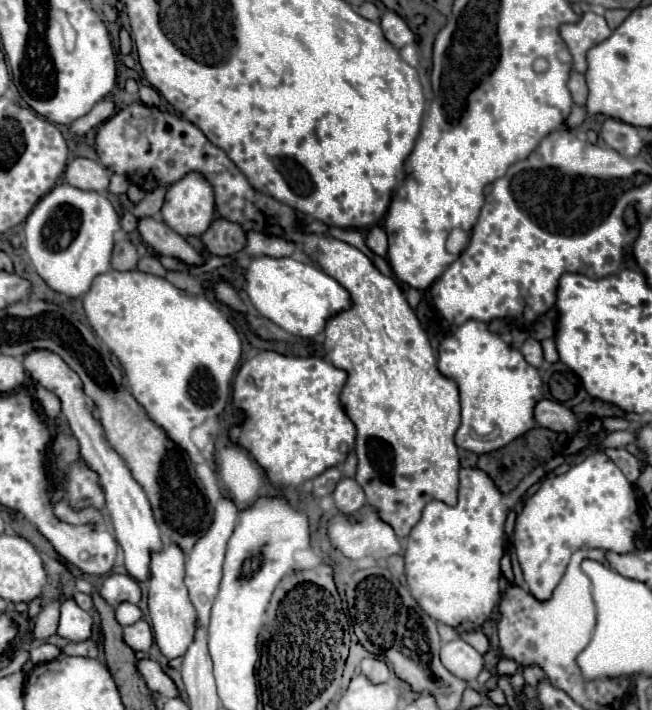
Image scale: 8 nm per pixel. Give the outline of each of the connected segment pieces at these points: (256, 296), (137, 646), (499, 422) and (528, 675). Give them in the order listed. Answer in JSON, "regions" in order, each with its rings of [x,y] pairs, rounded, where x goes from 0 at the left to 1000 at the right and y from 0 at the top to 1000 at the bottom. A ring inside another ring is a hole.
{"regions":[[[[390,363],[377,377],[377,414],[399,445],[460,476],[491,470],[509,445],[540,431],[534,408],[528,408],[509,389],[479,372],[463,372],[448,363]]],[[[212,873],[202,882],[190,885],[190,904],[206,918],[227,918],[233,910],[233,887],[224,873]]],[[[718,451],[693,470],[681,473],[672,487],[672,521],[693,532],[706,546],[709,597],[699,608],[699,628],[727,639],[748,639],[773,631],[822,600],[822,594],[816,594],[816,572],[834,561],[825,521],[804,510],[794,490],[752,468],[745,454]],[[758,600],[767,606],[758,620],[724,614],[724,608],[733,614],[748,614]]],[[[804,938],[801,946],[804,946],[804,958],[810,963],[822,963],[828,955],[834,955],[834,946],[828,944],[828,938]]]]}

